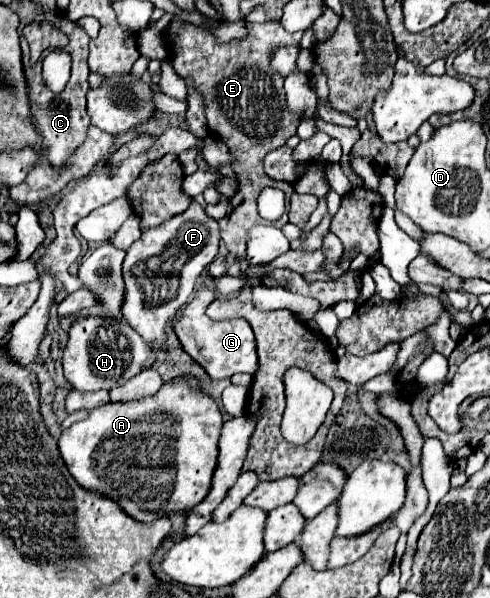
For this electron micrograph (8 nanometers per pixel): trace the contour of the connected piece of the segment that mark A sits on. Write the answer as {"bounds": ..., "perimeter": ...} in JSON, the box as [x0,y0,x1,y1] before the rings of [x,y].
{"bounds":[58,377,222,523],"perimeter":[[[174,377],[150,397],[92,409],[84,421],[62,431],[58,447],[82,487],[108,495],[130,517],[150,523],[172,511],[186,511],[206,497],[220,429],[222,415],[216,401],[202,389],[190,389],[184,377]]]}

